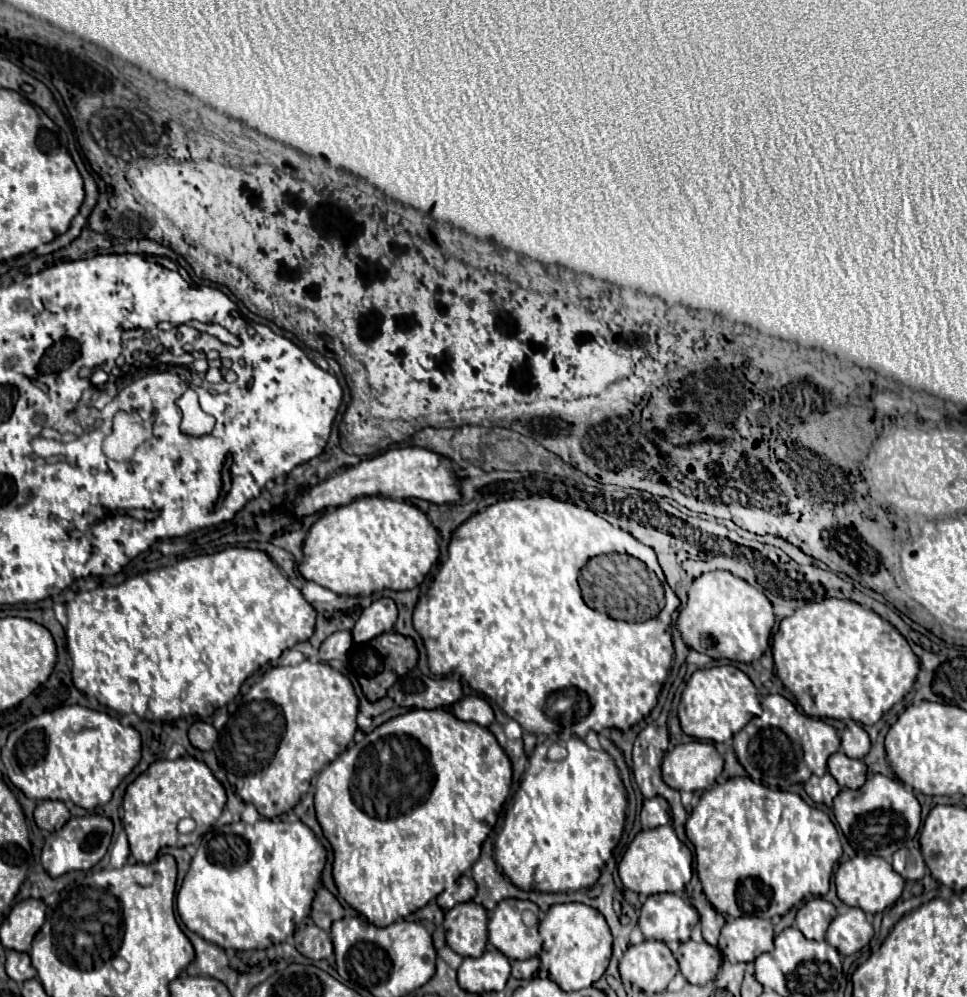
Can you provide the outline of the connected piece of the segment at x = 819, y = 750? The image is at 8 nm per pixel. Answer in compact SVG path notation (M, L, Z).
M779 694L763 697L760 706L762 714L754 716L734 738L736 756L748 776L772 790L784 790L792 782L806 782L812 774L822 776L828 756L840 750L836 730L821 718L802 714L796 705Z

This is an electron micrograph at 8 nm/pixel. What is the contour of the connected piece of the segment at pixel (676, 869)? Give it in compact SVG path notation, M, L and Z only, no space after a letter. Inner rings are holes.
M670 824L658 826L654 830L642 830L636 834L626 854L618 864L618 874L624 888L636 894L658 894L658 892L682 892L692 878L692 852L684 842L678 840Z

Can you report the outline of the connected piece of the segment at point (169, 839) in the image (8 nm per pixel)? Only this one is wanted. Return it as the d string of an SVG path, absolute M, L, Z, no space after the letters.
M178 758L178 760L156 760L142 772L124 794L124 832L130 842L130 852L136 862L152 862L160 848L178 846L180 834L176 830L178 820L194 818L196 832L208 832L222 814L226 804L226 794L222 784L214 778L210 768L196 758Z

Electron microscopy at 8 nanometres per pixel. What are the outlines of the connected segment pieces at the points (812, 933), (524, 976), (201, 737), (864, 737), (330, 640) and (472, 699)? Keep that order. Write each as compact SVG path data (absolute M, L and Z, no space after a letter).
M814 898L798 910L796 926L800 928L800 932L808 940L818 940L820 942L820 940L824 940L826 928L834 918L836 918L836 908L822 898Z
M528 958L528 960L514 960L512 962L512 976L520 978L520 980L528 980L534 978L538 972L538 958Z
M194 722L188 730L188 736L190 736L190 742L194 748L198 750L210 750L212 744L216 742L216 728L208 722Z
M854 720L846 722L846 728L840 738L842 738L842 752L848 758L864 758L870 750L870 738L866 730L862 728L862 724Z
M334 632L330 634L322 646L320 646L320 660L328 662L334 658L340 658L342 654L346 654L352 646L352 634L350 632Z
M464 696L452 704L452 712L460 720L476 722L480 726L490 726L494 722L494 712L484 698L478 696Z

